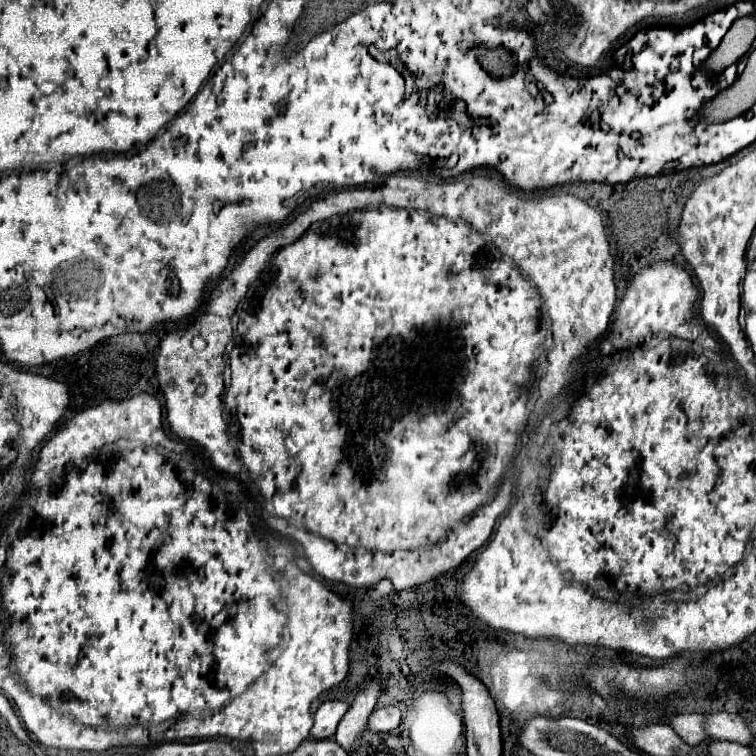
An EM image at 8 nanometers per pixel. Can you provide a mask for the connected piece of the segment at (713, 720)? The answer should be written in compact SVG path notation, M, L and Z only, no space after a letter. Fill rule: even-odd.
M708 713L706 715L706 735L710 739L726 739L726 741L736 741L740 745L748 745L752 741L750 727L746 721L742 721L740 715L734 713Z

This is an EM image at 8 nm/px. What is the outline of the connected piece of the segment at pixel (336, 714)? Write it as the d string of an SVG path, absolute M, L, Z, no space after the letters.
M326 701L318 707L314 713L314 725L310 731L310 737L314 739L328 739L334 735L334 729L338 727L340 719L348 711L348 703L344 701Z

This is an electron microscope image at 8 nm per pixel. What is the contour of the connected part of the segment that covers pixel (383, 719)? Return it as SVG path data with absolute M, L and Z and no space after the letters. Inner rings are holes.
M382 707L374 709L368 719L368 731L380 733L380 731L394 731L400 725L400 709L398 707Z

